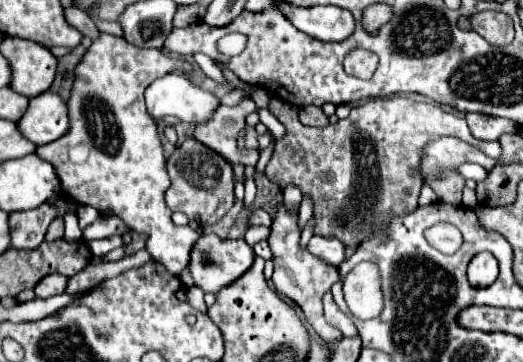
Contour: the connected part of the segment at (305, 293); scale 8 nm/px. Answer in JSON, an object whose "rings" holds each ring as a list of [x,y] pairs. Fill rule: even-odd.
{"rings":[[[285,206],[279,208],[275,220],[273,220],[273,226],[271,226],[271,234],[267,238],[269,242],[269,248],[273,252],[273,264],[275,264],[275,270],[273,270],[273,284],[277,288],[277,292],[281,292],[283,296],[295,300],[299,304],[299,308],[303,310],[309,326],[327,342],[333,342],[341,336],[341,332],[333,326],[329,326],[323,318],[323,294],[327,290],[331,290],[331,286],[339,280],[339,270],[337,267],[329,266],[329,264],[323,264],[319,258],[313,258],[307,250],[301,250],[299,248],[299,226],[297,226],[297,216],[291,216],[287,214]]]}

